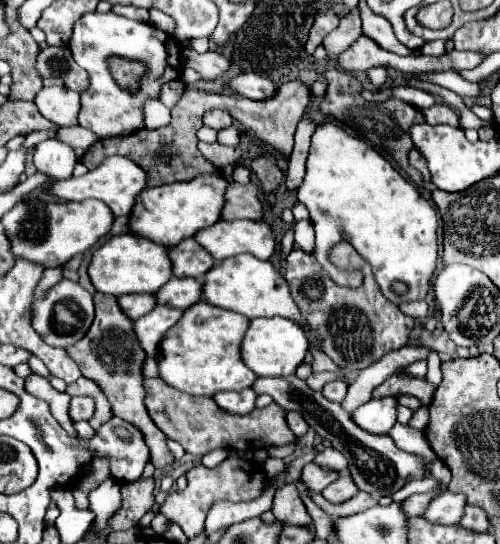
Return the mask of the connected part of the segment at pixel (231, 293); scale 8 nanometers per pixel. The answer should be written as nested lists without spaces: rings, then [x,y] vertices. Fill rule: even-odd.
[[[238,254],[232,258],[226,258],[218,262],[204,278],[204,300],[212,306],[220,306],[224,310],[232,310],[238,314],[252,318],[272,318],[272,316],[284,316],[288,320],[294,320],[302,326],[308,340],[322,352],[322,336],[310,328],[308,320],[302,316],[300,308],[292,300],[288,282],[280,276],[278,268],[272,262],[264,262],[254,258],[252,254]]]

